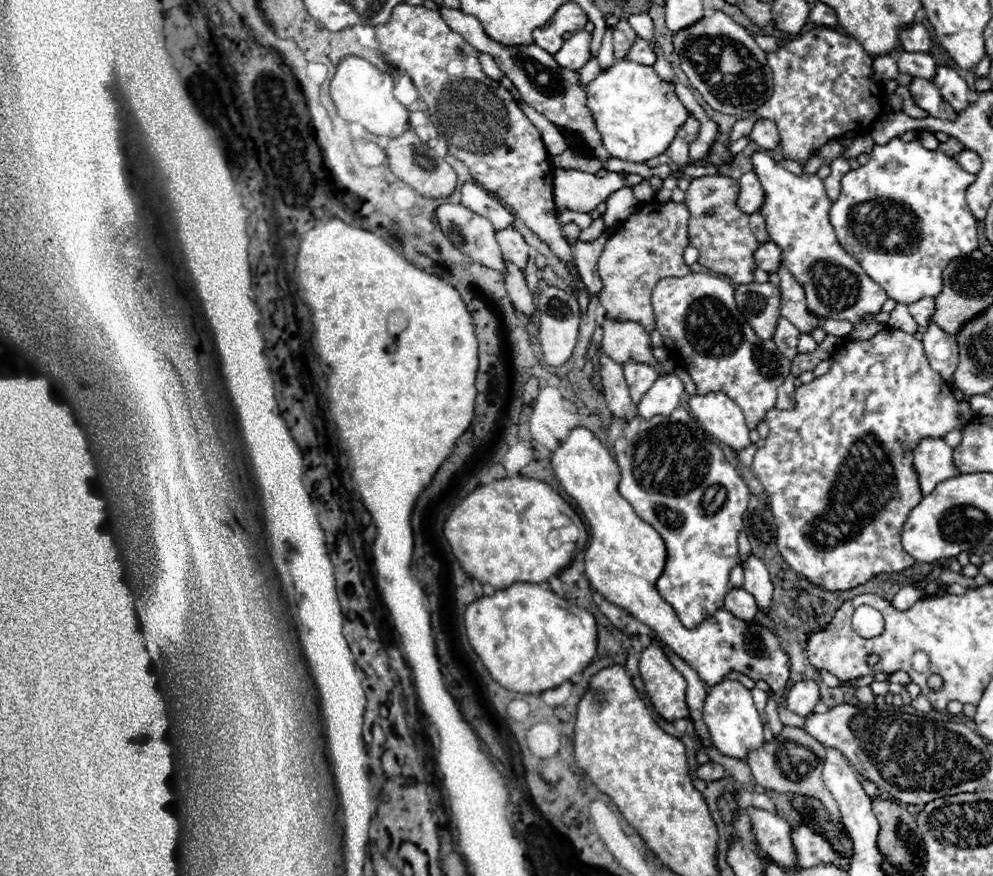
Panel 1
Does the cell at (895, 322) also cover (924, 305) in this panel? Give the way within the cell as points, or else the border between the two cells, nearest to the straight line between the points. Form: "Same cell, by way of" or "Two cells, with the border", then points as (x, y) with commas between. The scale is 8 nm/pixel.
Two cells, with the border (908, 306), (908, 311), (910, 312), (910, 315), (912, 315), (912, 317), (916, 320), (916, 323), (919, 325), (920, 330)

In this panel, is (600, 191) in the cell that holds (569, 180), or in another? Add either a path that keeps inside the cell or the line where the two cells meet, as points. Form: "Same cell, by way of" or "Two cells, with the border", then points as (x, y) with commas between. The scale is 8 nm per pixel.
Same cell, by way of (595, 192)

